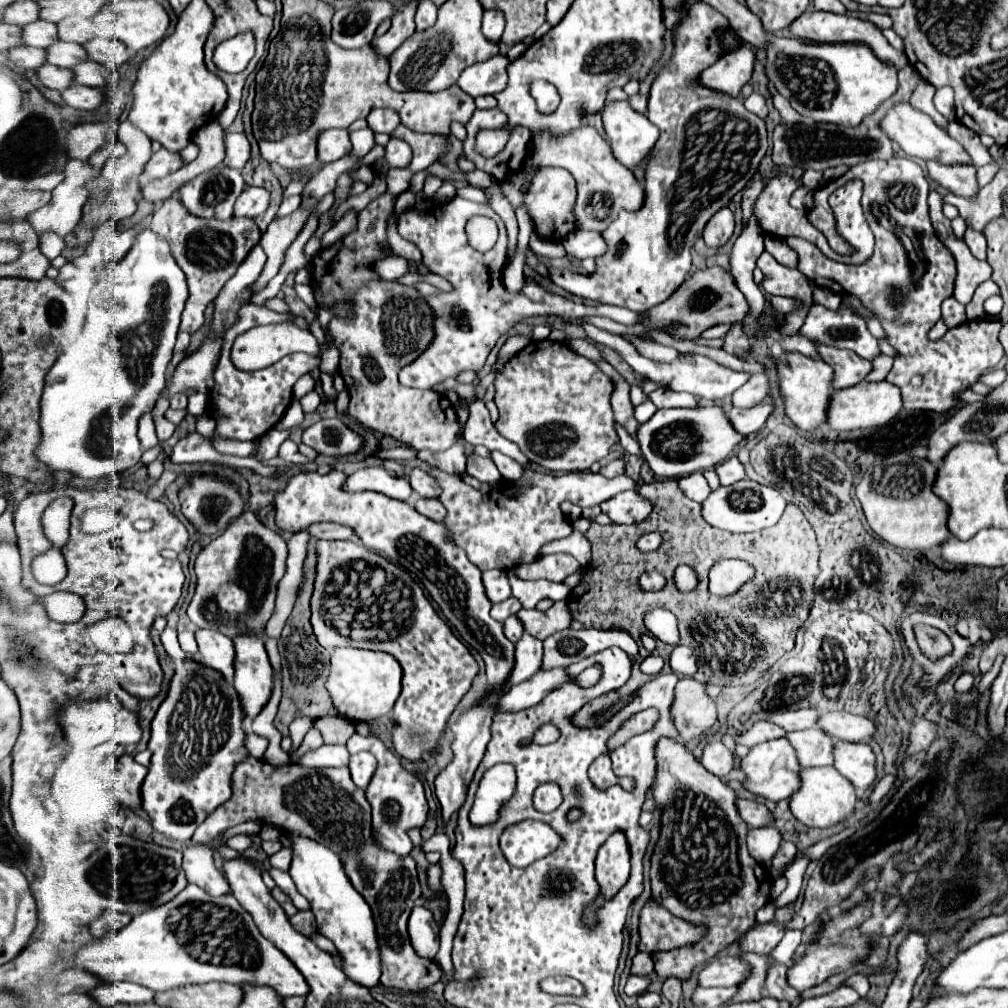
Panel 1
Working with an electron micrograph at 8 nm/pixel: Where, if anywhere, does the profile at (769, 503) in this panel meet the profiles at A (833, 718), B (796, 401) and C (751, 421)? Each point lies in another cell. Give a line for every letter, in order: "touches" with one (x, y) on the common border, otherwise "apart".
A: apart
B: apart
C: apart

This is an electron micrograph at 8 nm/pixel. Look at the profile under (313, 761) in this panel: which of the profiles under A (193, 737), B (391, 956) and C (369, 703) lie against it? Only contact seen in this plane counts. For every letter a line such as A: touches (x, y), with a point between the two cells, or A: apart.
A: apart
B: touches (319, 767)
C: apart

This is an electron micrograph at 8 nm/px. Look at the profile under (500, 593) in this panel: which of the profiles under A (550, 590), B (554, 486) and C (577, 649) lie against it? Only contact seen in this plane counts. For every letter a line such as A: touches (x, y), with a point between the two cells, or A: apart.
A: touches (508, 582)
B: touches (495, 568)
C: apart

